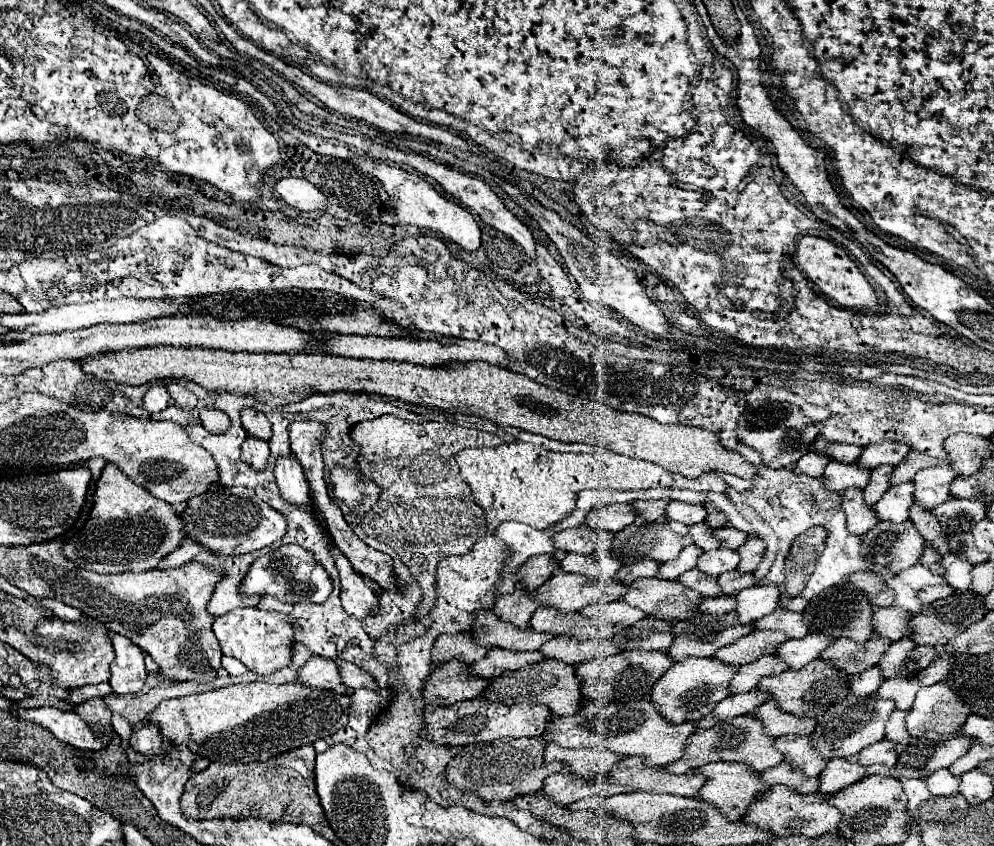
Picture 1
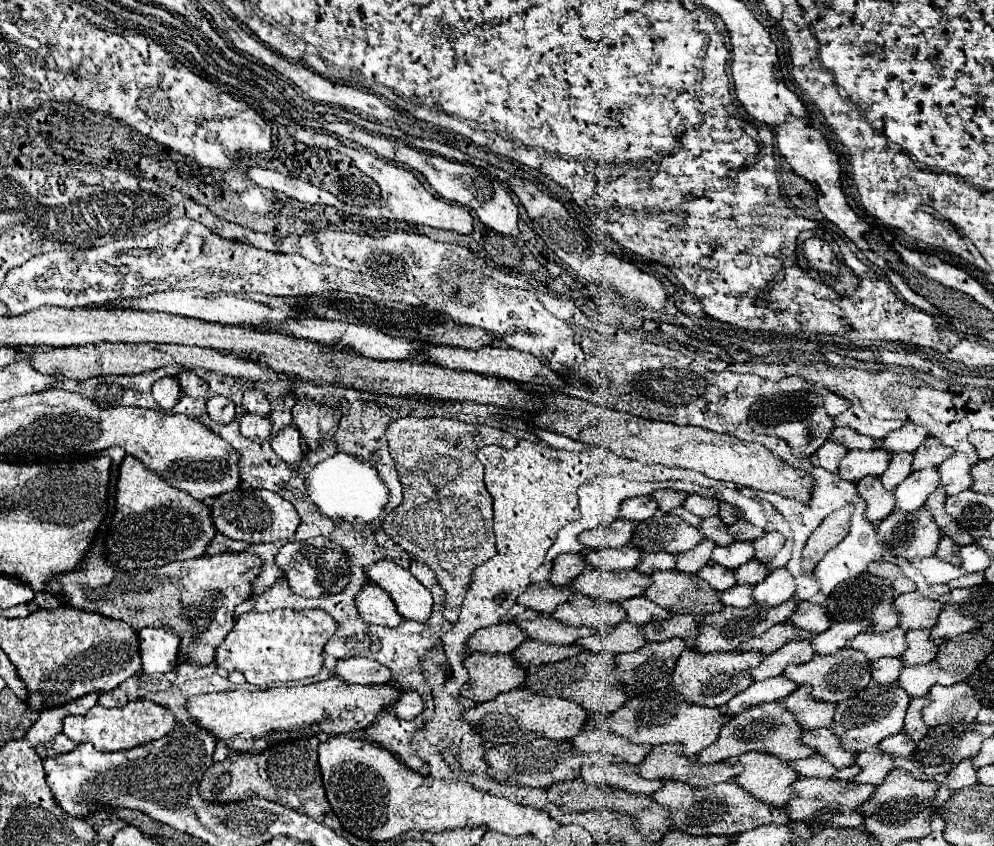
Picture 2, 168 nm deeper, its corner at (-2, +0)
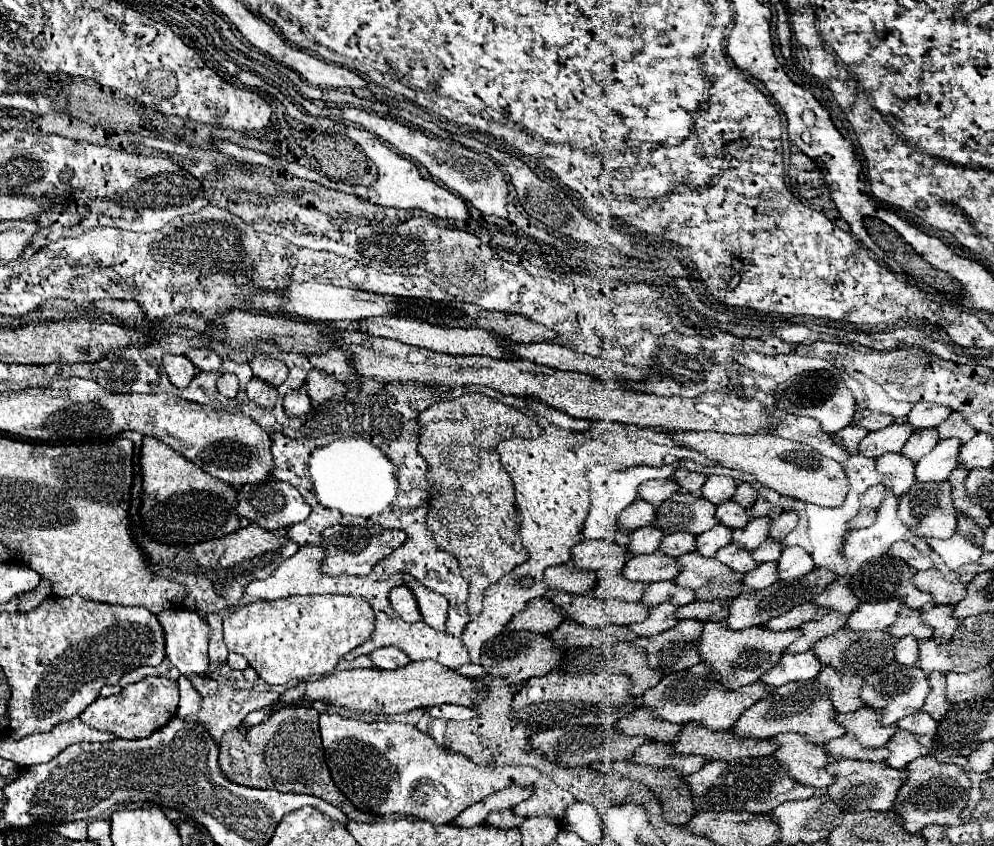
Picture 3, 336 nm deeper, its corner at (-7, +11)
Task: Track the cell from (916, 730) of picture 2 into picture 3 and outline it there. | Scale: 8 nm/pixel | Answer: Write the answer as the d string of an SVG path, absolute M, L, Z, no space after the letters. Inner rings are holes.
M931 673L927 679L931 685L931 693L927 695L923 711L931 713L931 717L935 717L939 721L949 709L949 701L945 699L945 675L943 673Z

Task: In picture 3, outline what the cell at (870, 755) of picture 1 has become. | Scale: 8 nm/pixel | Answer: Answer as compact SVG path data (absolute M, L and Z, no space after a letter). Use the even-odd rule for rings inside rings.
M919 711L919 713L913 713L901 721L895 723L897 729L903 729L903 731L909 731L909 733L915 733L917 737L923 737L923 735L929 735L933 737L935 731L937 731L937 721L931 719L927 713Z

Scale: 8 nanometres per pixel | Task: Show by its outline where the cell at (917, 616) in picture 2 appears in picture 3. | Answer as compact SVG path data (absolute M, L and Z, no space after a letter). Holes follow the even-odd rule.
M937 569L915 573L913 583L925 593L931 593L935 605L955 605L965 597L965 585L947 581Z

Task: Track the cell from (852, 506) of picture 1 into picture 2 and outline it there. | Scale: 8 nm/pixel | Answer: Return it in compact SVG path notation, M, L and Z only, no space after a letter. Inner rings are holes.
M866 476L858 482L858 492L866 500L866 518L874 524L880 524L896 506L896 496L892 490L884 488L878 476Z

